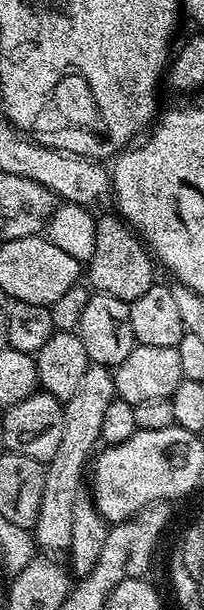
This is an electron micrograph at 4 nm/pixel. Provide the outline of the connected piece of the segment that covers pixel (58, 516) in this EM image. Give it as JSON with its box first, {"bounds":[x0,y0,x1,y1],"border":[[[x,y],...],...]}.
{"bounds":[32,367,116,556],"border":[[[86,367],[84,377],[81,378],[76,392],[65,399],[62,411],[64,412],[64,437],[56,456],[45,463],[44,497],[40,500],[40,516],[36,520],[32,531],[33,541],[42,545],[43,551],[58,556],[69,551],[72,540],[72,511],[76,509],[76,500],[83,493],[82,473],[87,473],[88,463],[95,453],[94,445],[99,445],[102,429],[104,428],[104,412],[108,404],[116,401],[114,392],[114,376],[107,367]]]}

